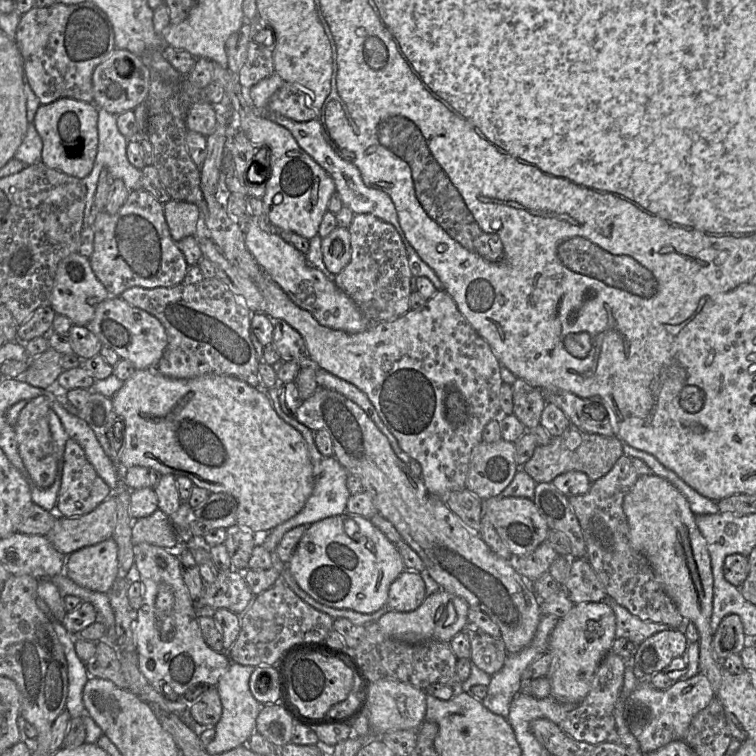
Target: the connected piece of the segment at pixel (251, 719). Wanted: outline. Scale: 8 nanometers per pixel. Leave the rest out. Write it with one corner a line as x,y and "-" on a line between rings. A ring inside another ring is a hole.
230,662
227,671
215,685
222,704
222,714
215,725
214,739
205,747
207,753
215,755
247,745
250,736
256,732
256,718
263,705
254,698
249,688
249,679
254,668
254,666

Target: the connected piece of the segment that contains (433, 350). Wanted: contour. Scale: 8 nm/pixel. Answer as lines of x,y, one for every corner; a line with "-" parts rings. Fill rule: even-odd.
262,273
262,278
259,279
257,286
264,298
264,313
274,321
285,321
302,336
308,350
308,358
310,358
311,362
313,362
317,368
324,369
327,372
354,384
367,395
382,422
396,438
399,447
420,464
422,469
421,478
429,492
442,497
451,491
466,489
465,482
471,452
473,448
482,441
482,431
486,424
494,418
499,418
501,415
499,393
503,380
500,375
501,363
496,358
487,342
485,342
468,324
449,294
444,290
437,291
427,300
425,307
420,310
410,309
404,315
393,321
370,324
364,331
348,333
319,324
307,310
297,306
280,286
265,273

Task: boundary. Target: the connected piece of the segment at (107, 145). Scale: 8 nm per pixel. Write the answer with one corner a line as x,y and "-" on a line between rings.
104,109
98,110
98,148
95,163
90,174
83,179
86,185
86,202
83,218
83,227
93,227
98,209
94,204
99,175
103,168
106,168
113,179
121,179
129,191
142,189
141,170
135,168
128,160
126,149
128,140
119,132
117,127
117,117
108,113

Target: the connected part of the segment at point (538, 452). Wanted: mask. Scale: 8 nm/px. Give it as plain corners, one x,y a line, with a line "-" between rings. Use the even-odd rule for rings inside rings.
571,425
546,445
537,445
532,457
521,467
536,483
551,482
559,474
584,472
591,482
603,477
623,455
623,442
617,436
587,433

